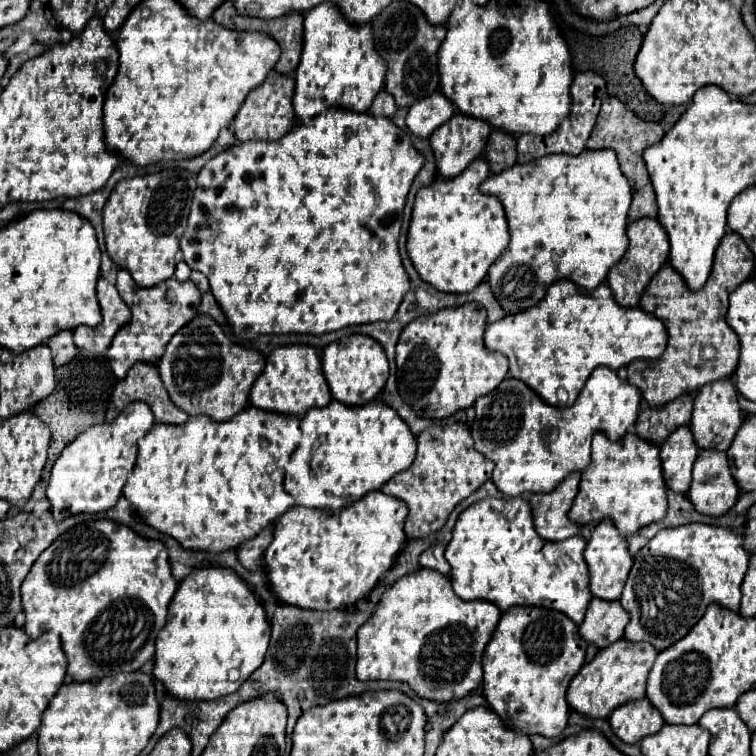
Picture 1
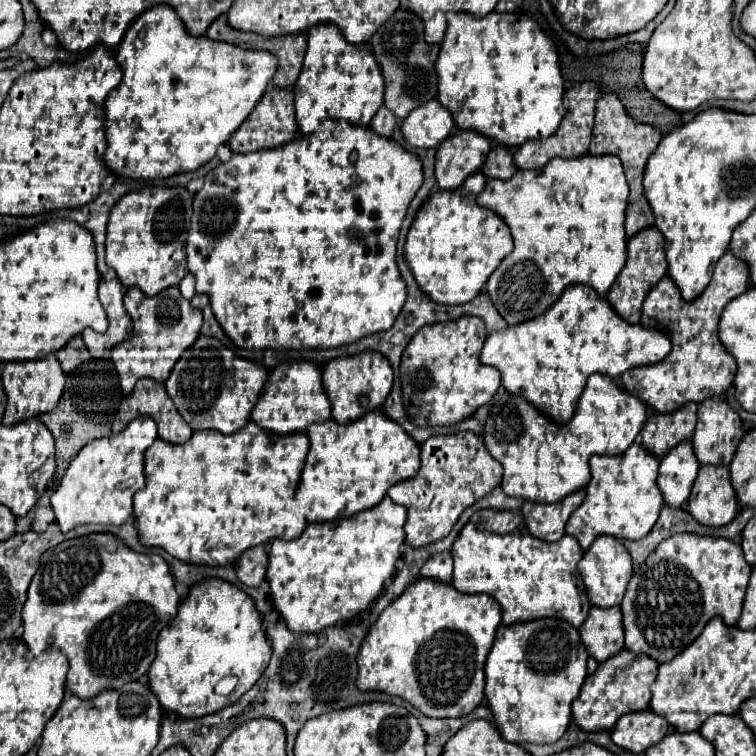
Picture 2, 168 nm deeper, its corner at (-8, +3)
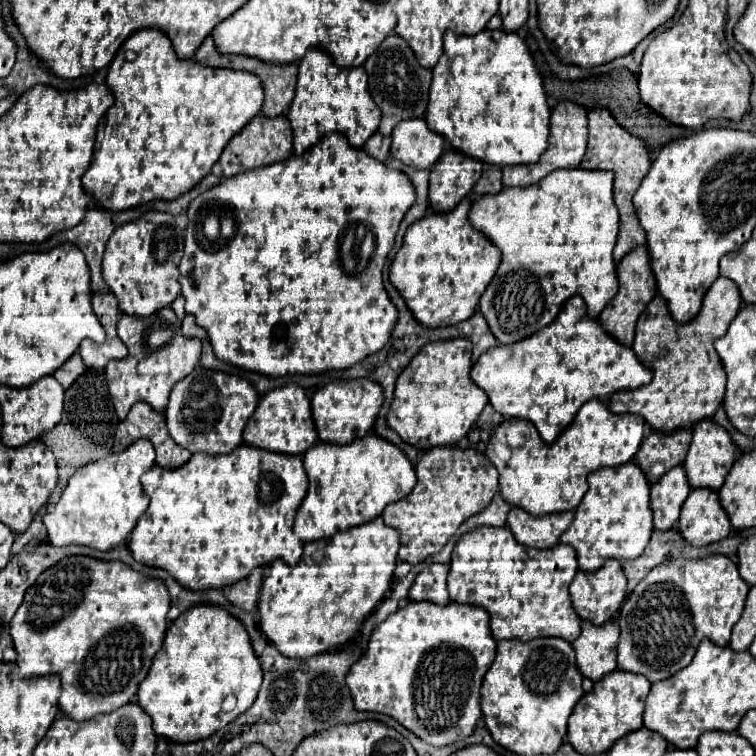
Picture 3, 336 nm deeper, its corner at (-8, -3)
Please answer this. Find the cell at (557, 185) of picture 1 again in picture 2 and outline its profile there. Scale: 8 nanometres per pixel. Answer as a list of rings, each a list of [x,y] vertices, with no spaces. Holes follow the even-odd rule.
[[[584,155],[580,159],[552,159],[542,171],[522,171],[504,183],[500,179],[488,179],[486,189],[478,197],[482,207],[492,207],[512,231],[514,251],[502,259],[496,271],[486,283],[486,291],[492,297],[494,307],[508,321],[508,325],[528,321],[542,315],[550,305],[558,301],[568,285],[582,283],[592,287],[598,295],[606,295],[616,275],[626,263],[626,201],[628,183],[622,171],[622,163],[614,155]]]

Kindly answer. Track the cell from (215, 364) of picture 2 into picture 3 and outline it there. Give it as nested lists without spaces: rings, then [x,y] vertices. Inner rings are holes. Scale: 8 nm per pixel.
[[[198,365],[184,381],[176,383],[170,393],[170,403],[164,413],[168,433],[180,447],[190,449],[190,453],[232,453],[238,445],[242,445],[244,425],[252,417],[258,399],[260,397],[252,383]]]

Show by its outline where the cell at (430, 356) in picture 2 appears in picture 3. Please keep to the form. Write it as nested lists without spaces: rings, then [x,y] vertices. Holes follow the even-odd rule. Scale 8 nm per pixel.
[[[468,339],[430,343],[426,349],[420,349],[400,373],[394,401],[388,411],[388,425],[402,437],[402,441],[416,449],[432,449],[456,445],[468,435],[488,403],[486,393],[470,379],[470,349],[472,343]]]

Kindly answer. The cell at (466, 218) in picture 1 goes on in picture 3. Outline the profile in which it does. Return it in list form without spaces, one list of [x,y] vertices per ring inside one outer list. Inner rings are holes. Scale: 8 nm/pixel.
[[[466,197],[456,209],[444,215],[430,213],[424,219],[412,223],[388,271],[392,285],[404,297],[416,321],[420,321],[420,325],[428,325],[430,329],[436,329],[440,325],[456,325],[472,317],[472,313],[476,313],[484,289],[488,287],[500,265],[500,249],[496,249],[496,245],[492,245],[482,233],[472,229],[472,225],[468,223],[468,209],[470,209],[470,199]]]

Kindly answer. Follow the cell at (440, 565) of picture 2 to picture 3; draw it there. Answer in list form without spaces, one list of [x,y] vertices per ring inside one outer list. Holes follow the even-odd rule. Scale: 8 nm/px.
[[[442,563],[428,565],[416,577],[414,585],[410,587],[408,599],[410,601],[430,601],[436,605],[450,603],[448,589],[446,589],[446,575],[448,575],[448,565],[442,565]]]

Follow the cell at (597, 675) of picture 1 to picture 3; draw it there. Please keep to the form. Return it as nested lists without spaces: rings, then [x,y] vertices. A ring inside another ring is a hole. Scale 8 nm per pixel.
[[[612,671],[598,683],[594,689],[586,693],[574,713],[568,719],[568,743],[582,755],[600,755],[606,753],[618,739],[624,735],[642,729],[642,715],[644,715],[644,701],[650,691],[650,681],[636,673],[626,671]]]

